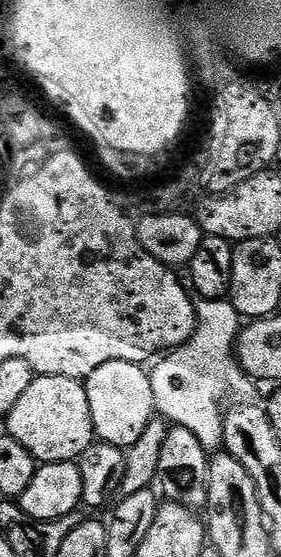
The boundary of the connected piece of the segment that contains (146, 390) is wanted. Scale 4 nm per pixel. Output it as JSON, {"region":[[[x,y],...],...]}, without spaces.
{"region":[[[135,362],[102,364],[90,372],[84,387],[90,400],[95,437],[101,442],[109,442],[121,448],[129,448],[138,443],[156,414],[149,371]]]}

